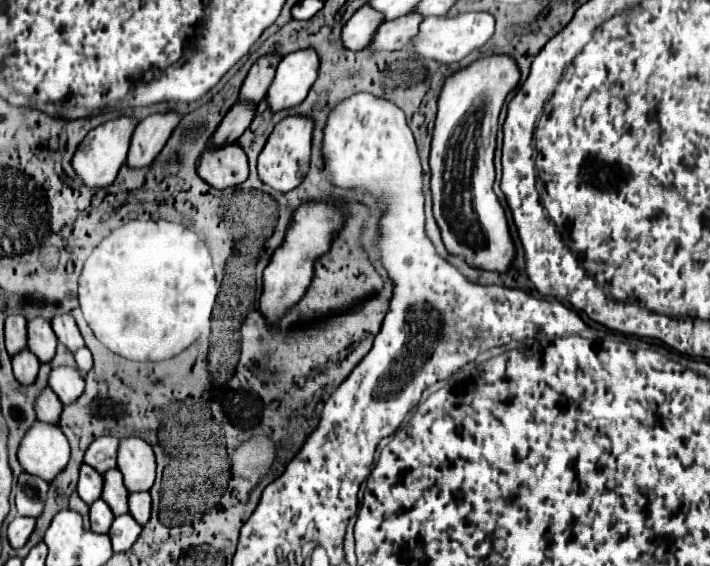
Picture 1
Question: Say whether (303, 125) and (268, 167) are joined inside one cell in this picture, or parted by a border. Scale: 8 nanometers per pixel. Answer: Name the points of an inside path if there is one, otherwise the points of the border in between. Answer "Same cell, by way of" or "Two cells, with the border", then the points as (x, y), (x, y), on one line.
Same cell, by way of (283, 147)

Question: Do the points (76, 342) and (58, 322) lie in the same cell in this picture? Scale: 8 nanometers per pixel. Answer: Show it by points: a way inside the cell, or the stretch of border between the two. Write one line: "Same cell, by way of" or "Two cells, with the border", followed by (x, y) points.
Same cell, by way of (63, 332)

